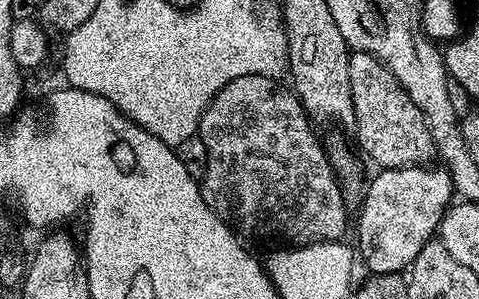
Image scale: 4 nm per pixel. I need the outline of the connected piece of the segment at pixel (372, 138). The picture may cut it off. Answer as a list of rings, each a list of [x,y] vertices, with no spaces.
[[[353,52],[349,55],[349,75],[351,76],[351,100],[353,101],[352,125],[357,126],[356,145],[363,151],[364,157],[374,162],[374,167],[390,170],[400,166],[425,166],[434,161],[437,149],[431,140],[431,132],[427,128],[427,120],[423,120],[423,112],[415,108],[411,96],[395,80],[395,76],[377,58],[370,54]]]

